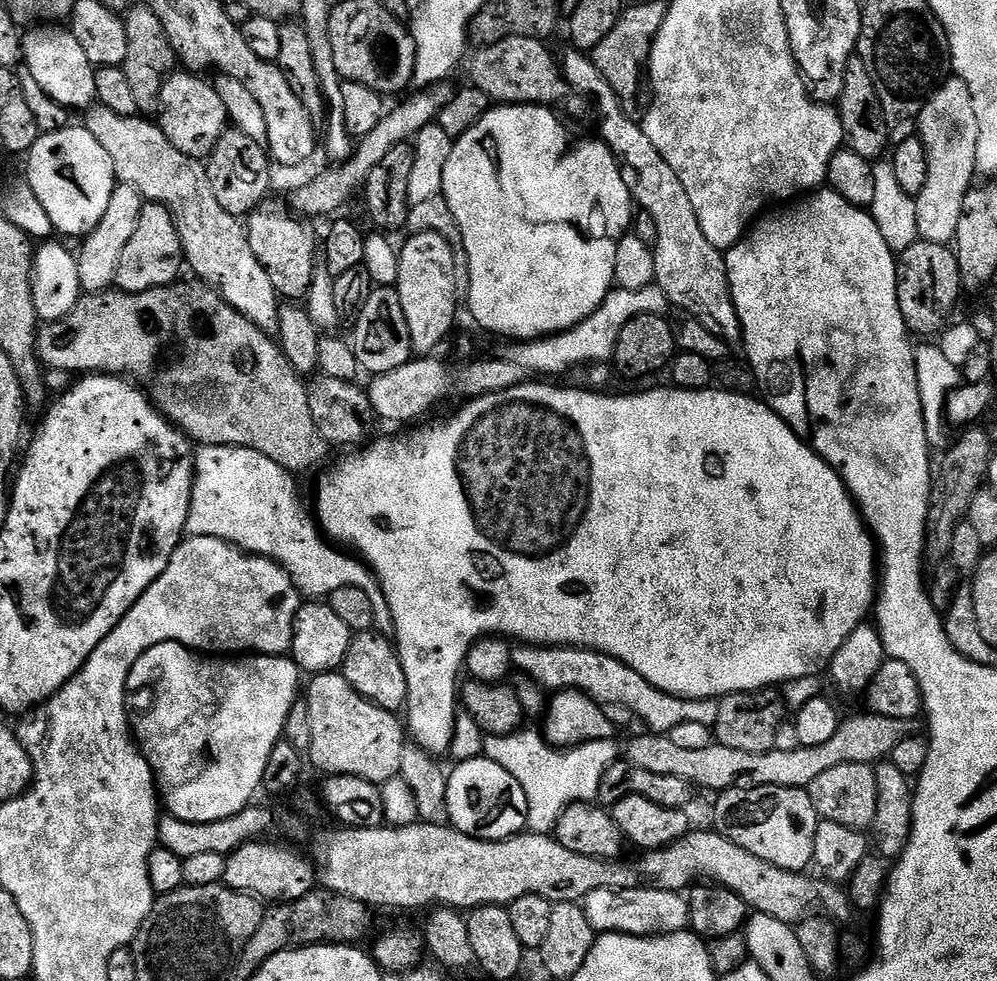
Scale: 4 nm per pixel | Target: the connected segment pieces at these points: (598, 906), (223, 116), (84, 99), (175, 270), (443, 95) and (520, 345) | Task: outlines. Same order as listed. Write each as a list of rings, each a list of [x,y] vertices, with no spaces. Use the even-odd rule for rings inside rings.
[[[599,888],[585,896],[582,907],[598,934],[621,932],[631,936],[665,936],[689,927],[688,902],[681,893],[653,888]]]
[[[188,70],[173,71],[162,86],[158,113],[158,123],[166,138],[170,138],[170,146],[199,161],[214,151],[225,128],[230,124],[228,111],[226,106],[222,106],[222,98],[218,98],[215,83],[208,81],[207,84],[204,79],[203,75]]]
[[[32,30],[29,31],[32,32],[29,36],[27,33],[23,37],[23,67],[28,68],[30,74],[34,74],[34,79],[42,85],[46,94],[50,94],[50,98],[54,98],[54,102],[66,106],[69,110],[87,110],[93,107],[97,103],[94,86],[96,69],[92,67],[90,58],[86,58],[82,46],[78,46],[78,38],[74,38],[71,31],[48,31],[52,30]]]
[[[145,203],[140,209],[138,230],[134,230],[130,242],[126,242],[122,250],[122,259],[118,261],[115,287],[121,292],[145,292],[151,288],[167,288],[179,277],[176,275],[180,272],[180,264],[182,268],[181,252],[180,235],[176,229],[176,222],[168,209],[163,208],[161,204]]]
[[[448,82],[433,84],[430,88],[417,91],[415,93],[417,96],[402,101],[393,112],[392,109],[385,111],[382,122],[378,122],[378,127],[370,130],[370,134],[359,137],[348,160],[339,166],[332,166],[329,172],[314,177],[309,184],[304,184],[297,190],[295,211],[305,217],[328,216],[331,212],[338,211],[355,192],[357,195],[358,190],[363,189],[364,183],[370,178],[370,170],[374,170],[374,166],[378,166],[378,162],[382,162],[382,158],[386,158],[386,154],[390,154],[394,146],[409,143],[426,125],[439,117],[440,111],[446,106],[454,91],[453,85],[450,85]]]
[[[655,284],[646,286],[642,290],[613,287],[612,291],[606,294],[602,306],[598,306],[598,310],[590,314],[590,318],[578,322],[578,326],[539,340],[501,343],[504,345],[501,346],[498,356],[499,359],[510,362],[514,366],[522,366],[522,370],[526,370],[536,378],[564,376],[575,368],[583,369],[585,366],[594,364],[608,364],[618,346],[618,334],[622,334],[622,326],[626,326],[626,322],[639,316],[667,317],[669,312],[670,305],[666,294]]]

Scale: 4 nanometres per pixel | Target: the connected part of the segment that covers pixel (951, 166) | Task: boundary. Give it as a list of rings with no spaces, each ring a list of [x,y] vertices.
[[[948,78],[941,83],[922,110],[918,135],[926,146],[926,158],[930,166],[930,174],[926,174],[926,186],[922,186],[915,197],[918,234],[926,242],[951,245],[956,239],[966,194],[978,176],[978,118],[974,114],[974,98],[970,98],[970,86],[966,81]]]

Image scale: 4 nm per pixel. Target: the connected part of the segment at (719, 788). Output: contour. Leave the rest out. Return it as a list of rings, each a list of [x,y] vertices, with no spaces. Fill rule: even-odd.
[[[865,711],[865,716],[852,716],[841,719],[835,733],[827,741],[818,746],[805,748],[801,746],[795,751],[773,748],[762,754],[746,754],[746,750],[730,750],[730,746],[722,746],[713,742],[706,750],[685,750],[670,742],[667,734],[651,730],[645,736],[636,736],[628,744],[626,759],[629,764],[639,766],[642,770],[651,770],[653,774],[671,774],[673,778],[686,778],[697,789],[705,788],[711,794],[729,792],[732,788],[765,788],[766,786],[782,786],[783,788],[802,788],[807,790],[810,782],[818,778],[818,774],[826,774],[826,770],[834,770],[834,766],[850,766],[851,764],[877,765],[885,758],[891,757],[892,751],[905,738],[921,735],[922,728],[915,719],[892,718],[874,711]]]

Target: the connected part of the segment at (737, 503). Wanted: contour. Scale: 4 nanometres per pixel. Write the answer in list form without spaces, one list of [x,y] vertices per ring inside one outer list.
[[[525,382],[525,383],[522,383],[522,384],[519,384],[519,385],[518,385],[518,386],[514,386],[514,387],[513,387],[513,388],[511,388],[511,389],[510,389],[510,390],[502,390],[502,391],[501,391],[501,392],[495,392],[495,393],[494,393],[494,394],[486,394],[486,395],[485,395],[485,396],[477,396],[477,397],[475,397],[475,398],[472,398],[472,399],[469,399],[469,400],[468,400],[468,401],[467,401],[467,403],[465,403],[465,404],[468,404],[468,405],[466,405],[466,406],[465,406],[465,408],[464,408],[464,409],[462,409],[462,410],[461,410],[461,412],[456,412],[456,413],[454,413],[454,414],[453,414],[453,416],[452,416],[452,417],[450,417],[450,418],[449,418],[449,420],[444,420],[444,421],[442,421],[442,422],[441,422],[441,424],[432,424],[432,425],[430,425],[430,426],[429,426],[429,428],[424,428],[424,429],[422,429],[422,430],[421,430],[421,432],[416,432],[416,433],[414,433],[414,434],[413,434],[413,436],[412,436],[412,437],[410,437],[410,438],[409,438],[409,440],[396,440],[396,441],[392,441],[392,440],[380,440],[380,441],[378,441],[378,440],[379,440],[379,439],[377,439],[377,440],[376,440],[376,441],[375,441],[375,442],[372,442],[372,443],[369,443],[369,444],[368,444],[368,445],[367,445],[367,447],[365,447],[365,448],[364,448],[364,449],[363,449],[363,450],[356,450],[356,451],[353,451],[353,452],[352,452],[352,453],[351,453],[351,454],[348,454],[348,455],[345,455],[345,456],[348,456],[348,457],[346,457],[346,458],[345,458],[345,460],[340,460],[340,461],[338,461],[338,462],[337,462],[337,464],[336,464],[336,465],[334,465],[334,466],[333,466],[333,468],[332,468],[332,469],[330,469],[330,470],[329,470],[329,472],[328,472],[328,476],[324,476],[324,477],[322,477],[322,478],[321,478],[321,480],[320,480],[320,485],[318,485],[318,486],[317,486],[317,488],[316,488],[316,508],[315,508],[315,504],[314,504],[314,515],[315,515],[315,518],[316,518],[316,523],[317,523],[317,525],[318,525],[318,527],[319,527],[319,529],[320,529],[320,531],[321,531],[321,533],[323,533],[323,535],[324,535],[324,536],[325,536],[325,537],[327,537],[327,539],[328,539],[328,540],[329,540],[329,541],[332,541],[332,542],[335,542],[335,543],[336,543],[336,544],[337,544],[337,545],[340,545],[340,546],[343,546],[343,547],[344,547],[344,548],[345,548],[345,549],[348,549],[348,550],[351,550],[351,551],[352,551],[352,552],[353,552],[353,553],[355,553],[355,555],[356,555],[356,556],[357,556],[357,557],[359,557],[359,559],[361,559],[361,560],[363,560],[363,561],[364,561],[364,563],[365,563],[365,564],[367,564],[367,565],[368,565],[368,567],[369,567],[369,568],[371,568],[371,569],[372,569],[372,575],[373,575],[373,576],[375,576],[375,578],[376,578],[376,580],[377,580],[377,582],[379,582],[379,583],[380,583],[380,589],[381,589],[381,590],[382,590],[382,594],[386,594],[386,602],[387,602],[387,603],[388,603],[388,605],[389,605],[389,606],[390,606],[390,610],[391,610],[391,611],[392,611],[392,617],[393,617],[393,618],[394,618],[394,626],[395,626],[395,627],[396,627],[396,634],[395,634],[395,637],[394,637],[394,643],[395,643],[395,645],[396,645],[396,650],[397,650],[397,652],[399,652],[399,653],[400,653],[400,661],[401,661],[401,662],[402,662],[402,670],[406,670],[406,686],[407,686],[407,687],[408,687],[408,702],[407,702],[407,705],[406,705],[406,713],[407,713],[407,712],[408,712],[408,716],[407,716],[407,715],[406,715],[406,732],[407,732],[407,735],[408,735],[408,736],[409,736],[409,737],[411,737],[411,739],[412,739],[412,736],[413,736],[413,738],[414,738],[414,739],[416,739],[416,740],[413,740],[413,741],[414,741],[414,744],[415,744],[415,747],[417,747],[417,748],[419,748],[419,749],[420,749],[420,751],[421,751],[421,752],[423,752],[423,753],[425,753],[425,754],[427,754],[427,755],[428,755],[428,756],[429,756],[429,757],[432,757],[432,758],[437,758],[437,757],[436,757],[436,756],[440,756],[440,755],[442,755],[442,754],[443,754],[443,752],[444,752],[444,755],[445,755],[445,753],[447,753],[447,752],[448,752],[448,751],[449,751],[449,749],[451,749],[451,746],[452,746],[452,735],[453,735],[453,734],[454,734],[454,730],[455,730],[455,729],[456,729],[456,717],[457,717],[457,715],[458,715],[458,683],[457,683],[457,684],[456,684],[456,679],[458,679],[458,678],[459,678],[459,676],[462,676],[462,669],[463,669],[463,666],[464,666],[464,659],[465,659],[465,658],[466,658],[466,654],[467,654],[467,653],[468,653],[468,651],[469,651],[469,650],[471,650],[471,648],[472,648],[472,647],[474,647],[474,645],[476,645],[476,644],[477,644],[477,643],[478,643],[478,642],[479,642],[479,640],[482,640],[482,639],[485,639],[485,638],[496,638],[496,637],[500,637],[500,638],[507,638],[507,639],[508,639],[508,640],[509,640],[509,641],[512,641],[512,642],[519,642],[519,643],[520,643],[520,644],[521,644],[521,645],[538,645],[538,644],[547,644],[547,645],[549,645],[549,646],[555,646],[555,647],[557,647],[557,648],[593,648],[593,650],[594,650],[594,651],[596,651],[596,652],[601,652],[601,653],[602,653],[602,654],[606,654],[606,655],[607,655],[607,656],[613,656],[613,657],[614,657],[614,658],[618,658],[618,659],[619,659],[619,660],[620,660],[620,661],[621,661],[621,662],[622,662],[622,663],[624,663],[624,664],[625,664],[625,665],[626,665],[626,666],[630,666],[630,670],[638,670],[638,674],[642,674],[642,678],[646,678],[646,682],[650,682],[650,686],[654,686],[654,687],[655,687],[655,688],[657,688],[657,689],[658,689],[658,690],[662,690],[662,691],[663,691],[663,692],[665,692],[665,693],[666,693],[666,694],[670,694],[670,695],[671,695],[671,696],[681,696],[681,698],[682,698],[682,699],[683,699],[683,700],[714,700],[714,699],[717,699],[717,698],[723,698],[723,697],[725,697],[725,696],[729,696],[729,695],[730,695],[730,694],[734,694],[734,693],[735,693],[735,692],[757,692],[757,690],[759,690],[759,688],[771,688],[771,687],[773,687],[773,686],[781,686],[781,685],[780,685],[780,684],[784,684],[784,683],[786,683],[786,682],[787,682],[787,680],[804,680],[804,679],[806,679],[806,678],[807,678],[807,676],[812,676],[812,675],[814,675],[814,674],[815,674],[815,672],[820,672],[820,671],[822,671],[822,670],[823,670],[823,668],[824,668],[824,671],[825,671],[825,669],[827,669],[827,668],[828,668],[828,667],[829,667],[829,665],[831,665],[831,662],[832,662],[832,659],[833,659],[833,658],[834,658],[834,654],[838,654],[838,650],[839,650],[839,649],[841,649],[841,647],[842,647],[842,642],[846,642],[846,638],[850,638],[850,634],[854,634],[854,630],[855,630],[855,629],[856,629],[856,627],[857,627],[857,626],[858,626],[858,625],[860,625],[860,624],[862,624],[862,623],[865,623],[865,621],[867,621],[867,620],[868,620],[868,619],[869,619],[869,616],[870,616],[870,613],[871,613],[871,612],[872,612],[872,611],[873,611],[873,608],[874,608],[874,601],[875,601],[875,599],[876,599],[876,597],[877,597],[877,595],[878,595],[878,548],[877,548],[877,545],[876,545],[876,544],[875,544],[875,543],[874,543],[874,537],[873,537],[873,535],[872,535],[872,533],[871,533],[871,532],[869,532],[869,531],[868,531],[868,525],[867,525],[867,524],[865,524],[865,523],[864,523],[864,517],[863,517],[863,516],[861,516],[861,514],[860,514],[860,510],[859,510],[859,508],[857,508],[857,507],[856,507],[856,501],[855,501],[855,500],[853,500],[853,498],[852,498],[852,495],[851,495],[851,494],[850,494],[850,493],[849,493],[849,492],[848,492],[848,487],[846,487],[846,485],[844,485],[844,480],[843,480],[843,479],[842,479],[842,478],[841,478],[841,476],[840,476],[840,474],[839,474],[839,472],[837,472],[837,471],[836,471],[836,469],[834,469],[834,468],[831,468],[831,466],[830,466],[830,465],[829,465],[829,464],[828,464],[828,463],[827,463],[827,462],[825,462],[825,460],[824,460],[824,459],[822,459],[822,457],[820,457],[820,455],[818,455],[818,454],[817,454],[817,453],[816,453],[816,452],[815,452],[815,451],[814,451],[814,449],[812,449],[812,447],[811,447],[811,446],[809,446],[809,445],[808,445],[808,444],[805,444],[805,443],[804,443],[804,441],[803,441],[803,440],[800,440],[800,439],[799,439],[799,438],[798,438],[798,434],[794,434],[794,430],[793,430],[793,429],[792,429],[792,428],[791,428],[791,426],[790,426],[790,425],[788,425],[788,424],[787,424],[787,422],[785,422],[785,420],[783,420],[783,418],[782,418],[782,417],[781,417],[781,416],[780,416],[780,415],[778,415],[778,414],[777,414],[777,413],[776,413],[776,411],[775,411],[775,410],[774,410],[774,409],[772,409],[772,408],[769,408],[769,407],[768,407],[768,405],[767,405],[767,404],[765,404],[765,403],[764,403],[764,401],[763,401],[763,399],[760,399],[760,398],[753,398],[753,397],[752,397],[752,396],[751,396],[751,395],[747,395],[747,396],[739,396],[739,395],[738,395],[738,393],[736,393],[736,392],[725,392],[725,391],[723,391],[723,390],[717,390],[717,389],[716,389],[716,388],[715,388],[715,387],[711,387],[711,388],[703,388],[703,389],[702,389],[702,391],[700,391],[700,392],[695,392],[695,391],[694,391],[694,390],[686,390],[686,389],[685,389],[685,388],[678,388],[678,387],[675,387],[675,386],[667,386],[667,387],[668,387],[668,388],[652,388],[652,389],[650,389],[650,390],[649,390],[649,392],[636,392],[636,393],[634,393],[634,394],[633,394],[633,396],[604,396],[604,395],[608,395],[608,394],[605,394],[605,393],[604,393],[604,392],[603,392],[603,391],[600,391],[600,390],[585,390],[585,389],[584,389],[584,388],[583,388],[583,387],[581,387],[581,388],[582,388],[582,389],[580,389],[580,388],[555,388],[555,386],[554,386],[554,385],[552,385],[552,384],[555,384],[555,383],[552,383],[552,382]]]

